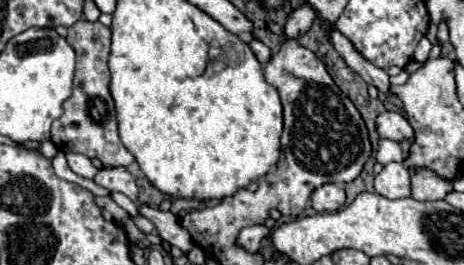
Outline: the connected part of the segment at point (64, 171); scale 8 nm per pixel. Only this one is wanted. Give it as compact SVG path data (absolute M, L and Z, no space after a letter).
M58 151L58 153L56 153L56 157L52 159L52 167L54 167L54 171L56 171L56 175L58 175L58 177L62 177L62 179L66 179L66 181L70 181L70 183L80 185L80 187L88 189L88 191L90 191L90 193L94 193L94 195L108 195L108 191L106 191L106 189L102 189L102 187L98 187L98 185L94 185L94 181L92 181L92 179L84 179L84 177L80 177L80 175L76 175L76 173L68 167L66 157L64 157L64 153L62 153L62 151Z

